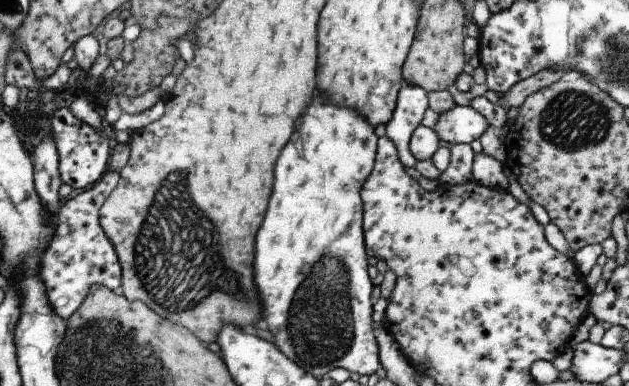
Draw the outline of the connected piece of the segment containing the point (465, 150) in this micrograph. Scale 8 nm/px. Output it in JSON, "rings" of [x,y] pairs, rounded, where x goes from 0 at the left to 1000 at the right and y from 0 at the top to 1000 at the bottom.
{"rings":[[[719,373],[715,381],[715,420],[707,443],[701,446],[700,479],[727,479],[754,472],[750,427],[754,396],[747,373]]]}

